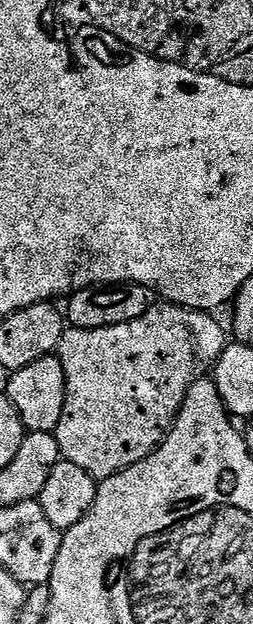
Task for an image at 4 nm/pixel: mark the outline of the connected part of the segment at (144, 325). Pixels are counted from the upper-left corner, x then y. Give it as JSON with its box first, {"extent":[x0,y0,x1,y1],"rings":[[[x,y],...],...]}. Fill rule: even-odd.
{"extent":[55,301,227,480],"rings":[[[162,301],[160,305],[150,305],[149,310],[143,312],[143,316],[139,316],[139,320],[127,320],[127,324],[111,324],[107,328],[75,328],[74,326],[69,326],[63,332],[63,336],[57,345],[55,354],[56,357],[61,359],[63,372],[65,373],[63,416],[59,416],[59,424],[55,431],[58,447],[61,449],[60,457],[64,461],[76,464],[78,468],[83,468],[83,472],[87,472],[98,480],[115,476],[119,472],[131,468],[131,464],[139,464],[139,460],[151,456],[151,452],[157,450],[157,445],[164,440],[166,434],[172,428],[174,420],[177,419],[177,413],[180,412],[181,406],[185,402],[185,397],[191,388],[191,384],[202,373],[201,366],[207,365],[206,367],[208,367],[210,364],[216,363],[217,357],[225,351],[227,345],[225,330],[213,319],[216,317],[212,313],[204,310],[188,310],[166,301]]]}

